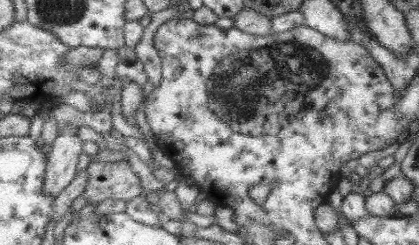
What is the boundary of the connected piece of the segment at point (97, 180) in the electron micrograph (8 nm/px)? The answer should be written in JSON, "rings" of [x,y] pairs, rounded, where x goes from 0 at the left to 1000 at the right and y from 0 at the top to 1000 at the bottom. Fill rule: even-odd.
{"rings":[[[303,649],[270,665],[229,665],[208,678],[212,731],[198,804],[208,824],[246,812],[289,812],[303,833],[337,796],[337,731]]]}

